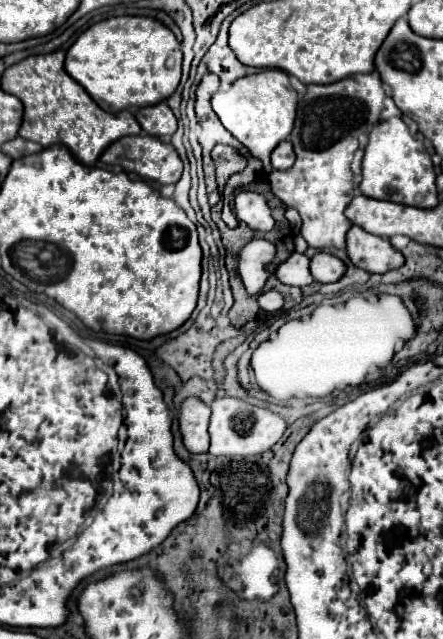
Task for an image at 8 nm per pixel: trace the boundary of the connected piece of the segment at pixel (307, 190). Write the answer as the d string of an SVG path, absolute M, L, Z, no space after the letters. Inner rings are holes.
M378 72L370 74L356 74L348 76L344 80L338 80L334 84L308 84L304 98L298 102L298 114L294 122L294 130L290 134L290 142L296 152L296 162L288 170L270 170L268 180L272 194L280 198L286 206L292 206L300 212L302 216L302 238L308 242L312 248L344 248L346 246L346 234L352 226L352 222L344 216L346 206L354 198L354 180L352 180L352 158L354 152L358 150L358 138L352 136L352 130L364 130L368 132L374 124L380 122L380 114L384 110L384 82Z

